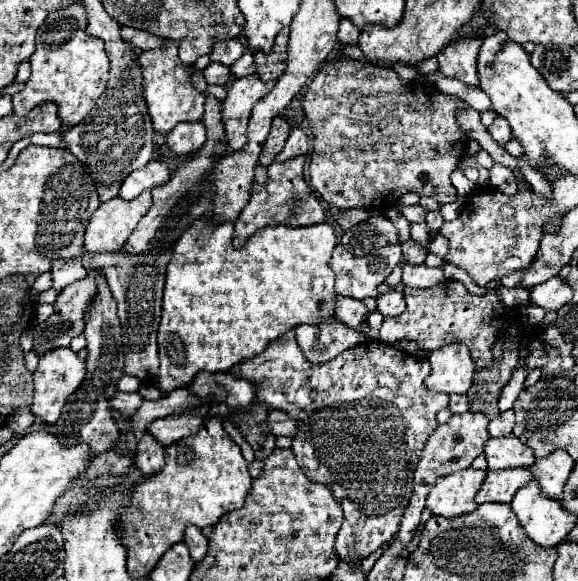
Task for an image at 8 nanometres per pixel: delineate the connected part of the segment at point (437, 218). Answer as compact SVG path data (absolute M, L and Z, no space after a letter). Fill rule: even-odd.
M428 211L428 215L426 215L426 223L428 223L428 229L430 229L430 235L434 237L436 235L436 231L442 227L442 215L440 215L440 211Z

